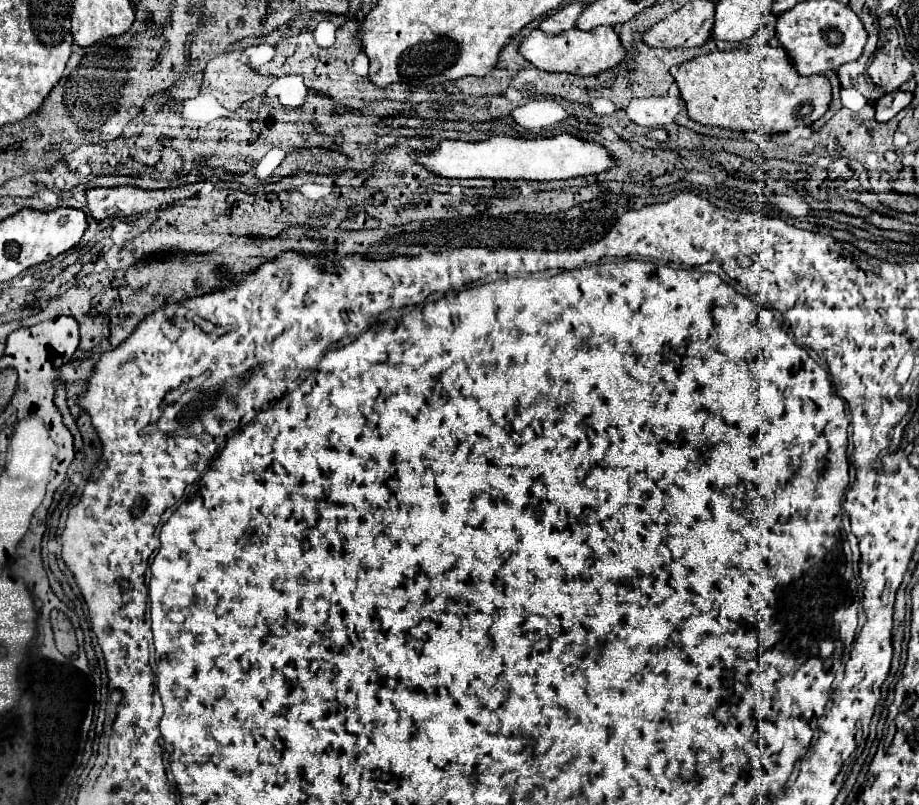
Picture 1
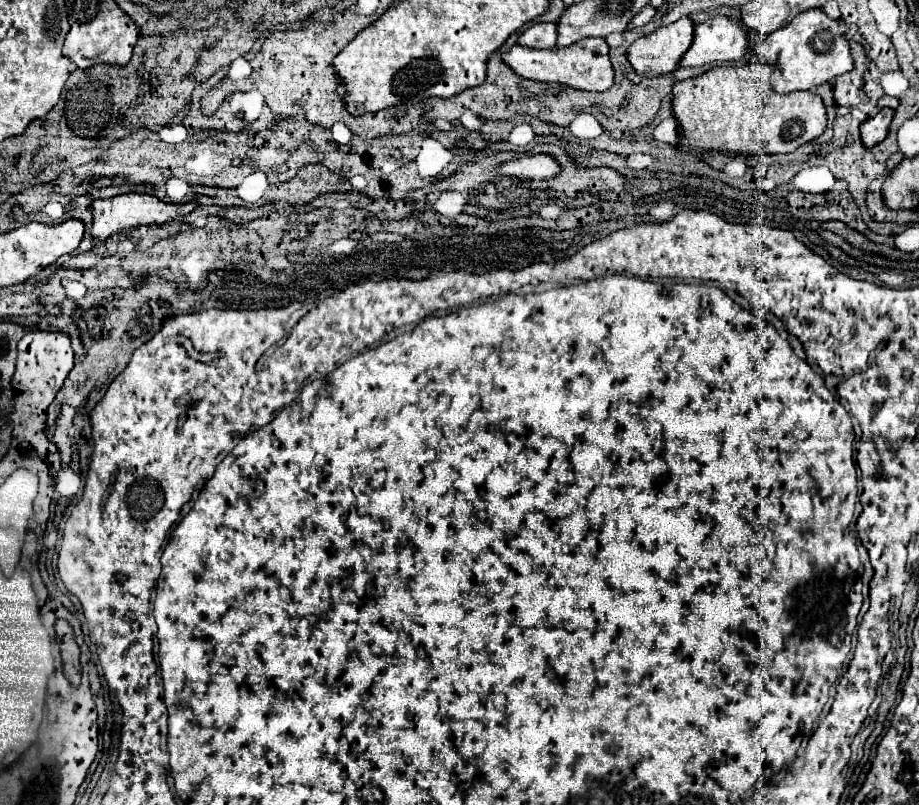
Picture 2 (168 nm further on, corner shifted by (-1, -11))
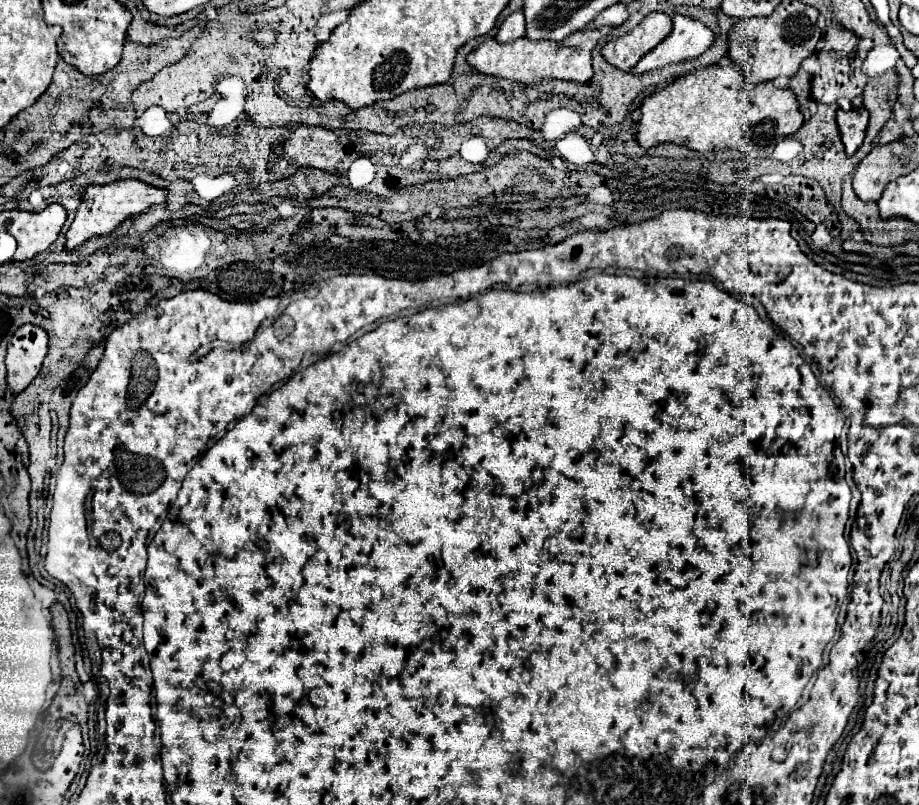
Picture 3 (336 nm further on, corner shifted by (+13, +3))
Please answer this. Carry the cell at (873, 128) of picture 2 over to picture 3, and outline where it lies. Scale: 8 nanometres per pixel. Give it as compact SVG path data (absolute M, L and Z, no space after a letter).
M860 108L860 110L838 110L836 112L836 120L838 120L838 128L842 134L842 142L848 154L854 154L866 136L866 126L868 126L868 110Z

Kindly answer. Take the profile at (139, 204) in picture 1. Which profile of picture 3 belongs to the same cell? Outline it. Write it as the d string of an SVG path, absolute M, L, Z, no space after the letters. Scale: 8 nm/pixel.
M116 180L116 182L104 184L104 186L88 186L82 196L82 202L76 210L76 218L66 232L66 248L72 250L78 244L82 244L84 240L88 240L90 236L110 234L122 220L142 214L156 204L164 204L166 196L168 196L168 190L150 186L140 180Z

